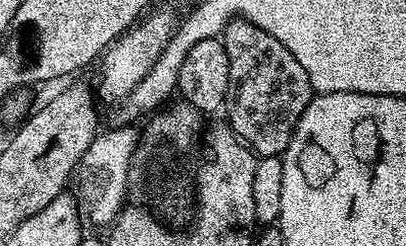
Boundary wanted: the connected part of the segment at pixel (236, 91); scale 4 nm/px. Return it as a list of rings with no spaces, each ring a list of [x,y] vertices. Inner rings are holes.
[[[237,16],[228,22],[220,34],[220,40],[224,51],[228,51],[228,123],[234,128],[235,135],[249,145],[259,158],[281,157],[292,139],[304,107],[308,107],[310,98],[315,96],[308,71],[296,63],[296,55],[292,55],[292,51],[288,51],[288,47],[284,47],[276,35],[268,35],[268,31],[256,27],[256,23],[247,21],[245,17]]]

